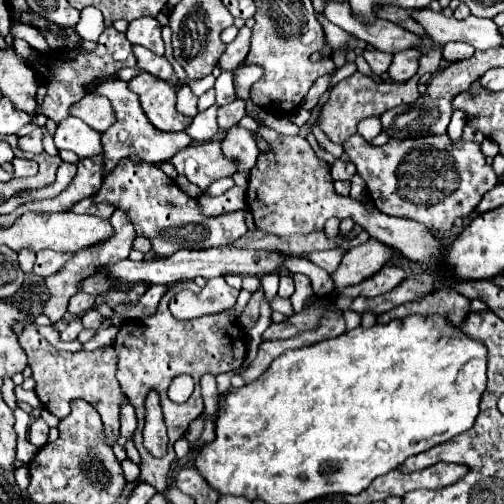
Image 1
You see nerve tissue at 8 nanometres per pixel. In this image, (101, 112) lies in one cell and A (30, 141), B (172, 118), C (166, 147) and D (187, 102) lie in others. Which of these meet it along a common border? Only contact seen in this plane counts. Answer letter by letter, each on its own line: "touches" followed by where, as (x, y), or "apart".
A: apart
B: apart
C: touches (111, 107)
D: apart

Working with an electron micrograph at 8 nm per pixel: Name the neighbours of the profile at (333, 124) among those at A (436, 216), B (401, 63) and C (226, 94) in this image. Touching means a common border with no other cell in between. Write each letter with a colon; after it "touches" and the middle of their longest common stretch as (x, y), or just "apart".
A: touches (349, 137)
B: touches (401, 82)
C: apart

